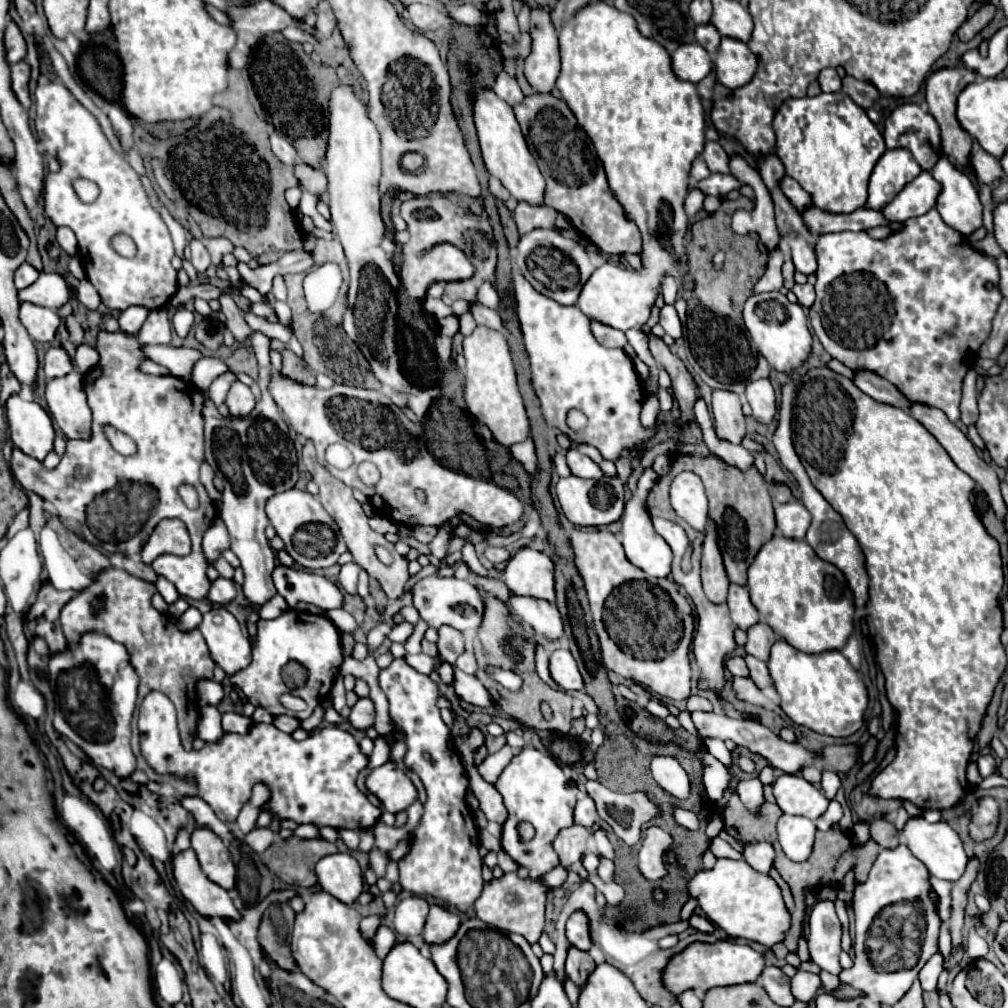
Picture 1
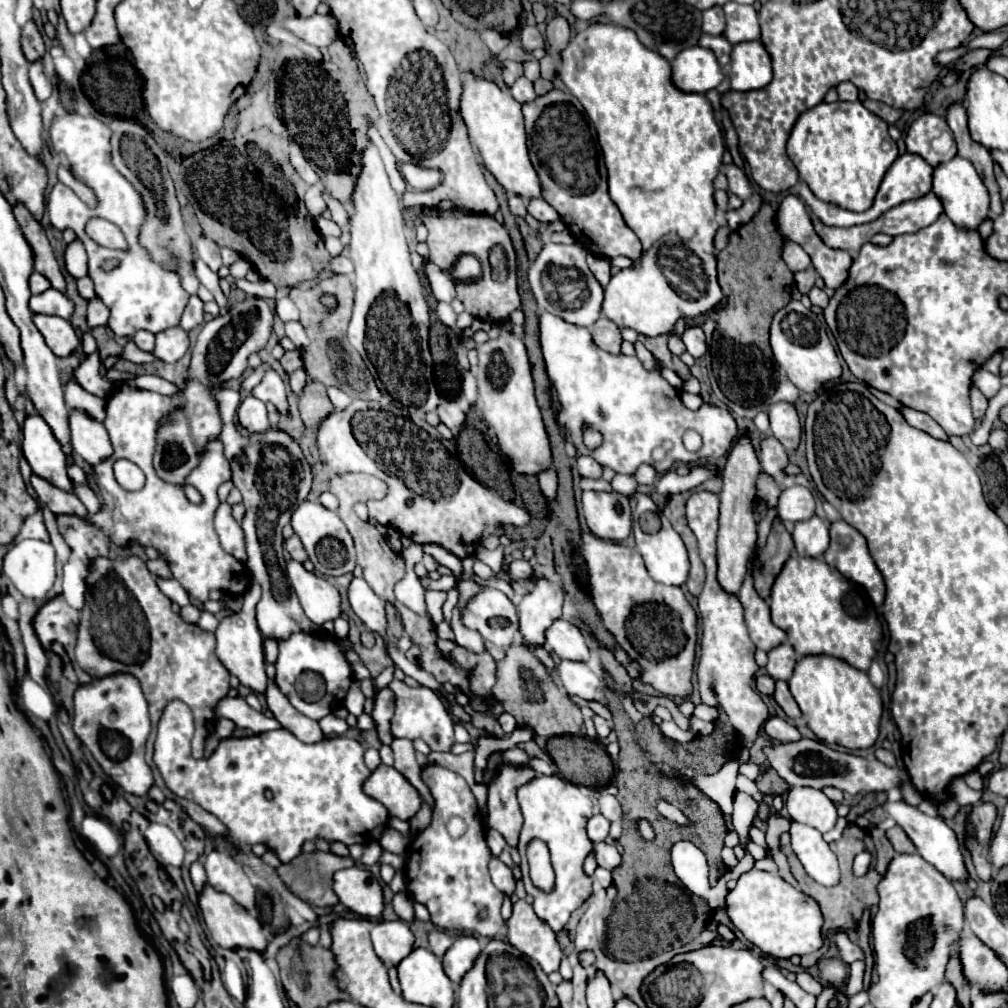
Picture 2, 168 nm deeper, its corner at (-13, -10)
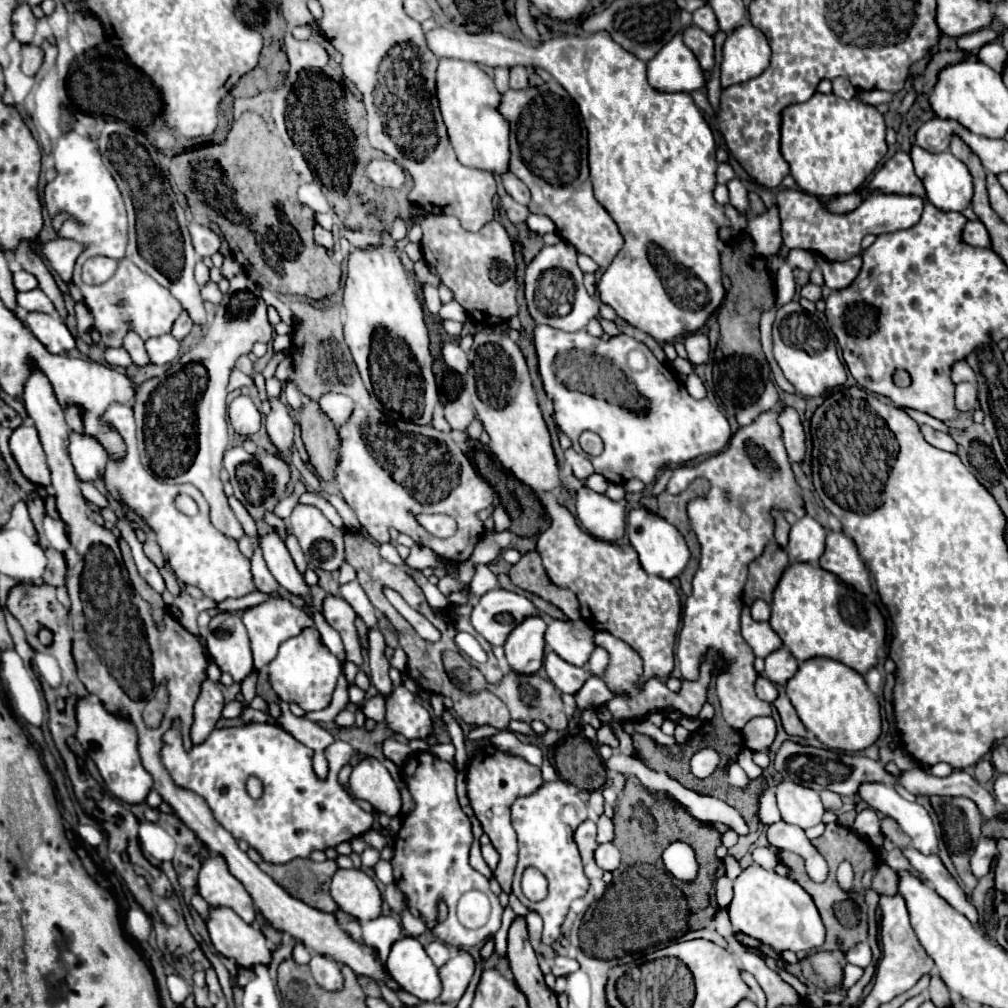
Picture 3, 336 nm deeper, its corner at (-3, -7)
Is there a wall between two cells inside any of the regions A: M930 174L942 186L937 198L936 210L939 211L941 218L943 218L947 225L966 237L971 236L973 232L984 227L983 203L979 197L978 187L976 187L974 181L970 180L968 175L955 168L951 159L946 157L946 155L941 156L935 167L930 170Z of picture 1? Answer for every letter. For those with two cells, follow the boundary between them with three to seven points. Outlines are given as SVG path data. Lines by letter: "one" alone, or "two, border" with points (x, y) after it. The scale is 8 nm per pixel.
A: one

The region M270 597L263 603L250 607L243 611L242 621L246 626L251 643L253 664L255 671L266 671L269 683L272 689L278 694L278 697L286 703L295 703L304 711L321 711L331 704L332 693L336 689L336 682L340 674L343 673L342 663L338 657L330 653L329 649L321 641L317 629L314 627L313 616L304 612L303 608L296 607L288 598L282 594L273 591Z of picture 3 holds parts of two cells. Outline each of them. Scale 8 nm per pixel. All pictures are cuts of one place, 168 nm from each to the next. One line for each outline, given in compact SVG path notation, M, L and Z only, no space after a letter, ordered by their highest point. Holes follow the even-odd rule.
M276 591L269 594L270 597L266 601L244 610L242 615L242 621L246 626L251 643L254 668L258 672L262 671L260 667L263 670L266 669L274 656L278 654L279 647L284 641L314 626L313 616L305 613L303 608L296 607L288 598Z
M306 628L299 635L290 637L279 647L278 654L266 667L269 683L278 697L286 703L295 703L304 711L321 711L331 704L332 693L336 682L343 673L342 663L338 657L330 653L321 641L317 629Z

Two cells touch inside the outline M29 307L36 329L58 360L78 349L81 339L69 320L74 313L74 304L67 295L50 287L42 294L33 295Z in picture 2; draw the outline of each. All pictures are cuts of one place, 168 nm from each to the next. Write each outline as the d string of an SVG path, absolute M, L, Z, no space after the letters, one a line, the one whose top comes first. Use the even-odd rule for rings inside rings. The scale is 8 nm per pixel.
M51 287L42 294L33 295L29 300L29 307L32 313L59 316L66 320L74 313L71 299Z
M33 313L33 322L42 334L49 350L52 350L58 360L70 356L81 345L77 329L73 328L70 320L59 316Z

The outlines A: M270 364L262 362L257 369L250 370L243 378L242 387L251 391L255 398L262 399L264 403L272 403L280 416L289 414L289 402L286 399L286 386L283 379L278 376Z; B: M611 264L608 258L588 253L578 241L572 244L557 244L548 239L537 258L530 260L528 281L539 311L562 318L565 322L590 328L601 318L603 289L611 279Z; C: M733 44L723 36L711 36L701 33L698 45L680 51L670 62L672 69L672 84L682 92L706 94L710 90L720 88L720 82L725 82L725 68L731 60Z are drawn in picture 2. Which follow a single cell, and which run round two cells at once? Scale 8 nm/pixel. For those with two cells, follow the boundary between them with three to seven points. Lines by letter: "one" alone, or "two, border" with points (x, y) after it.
A: two, border (272, 369), (261, 380), (250, 390)
B: two, border (589, 253), (586, 256), (587, 266), (595, 280), (603, 288)
C: two, border (698, 45), (709, 49), (724, 68)

